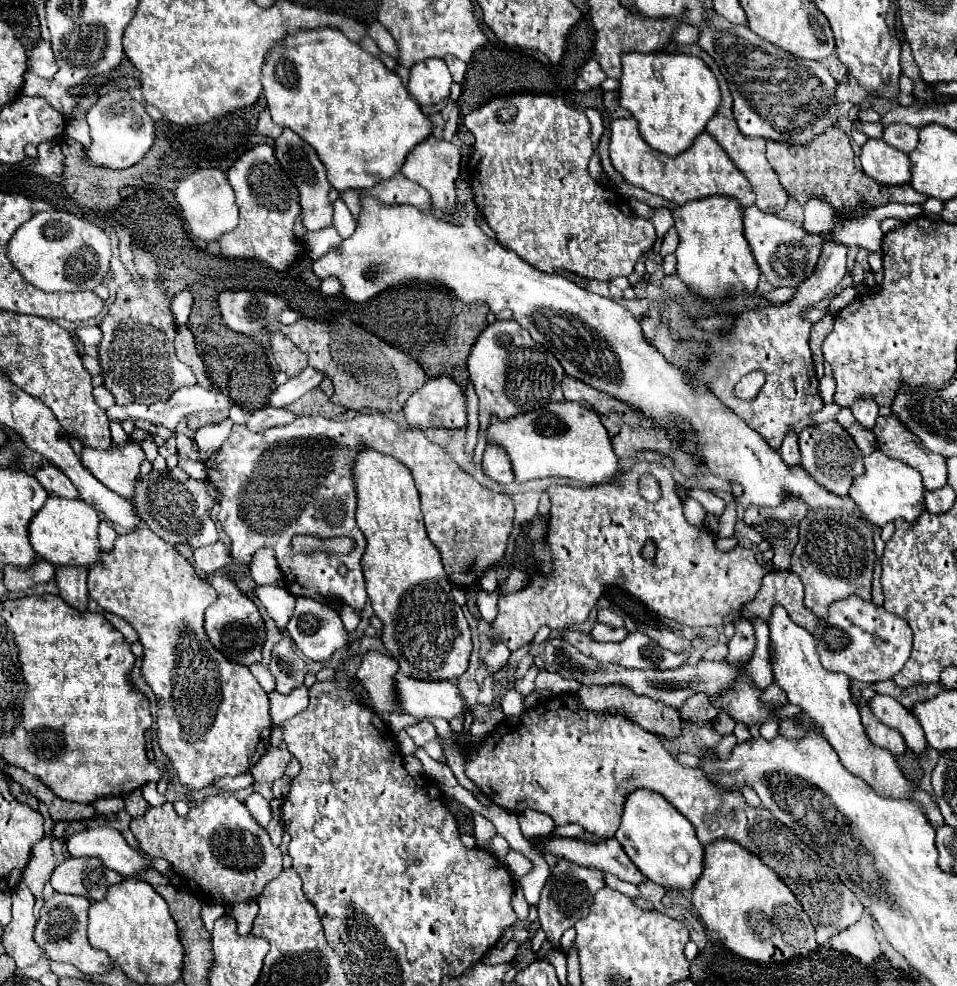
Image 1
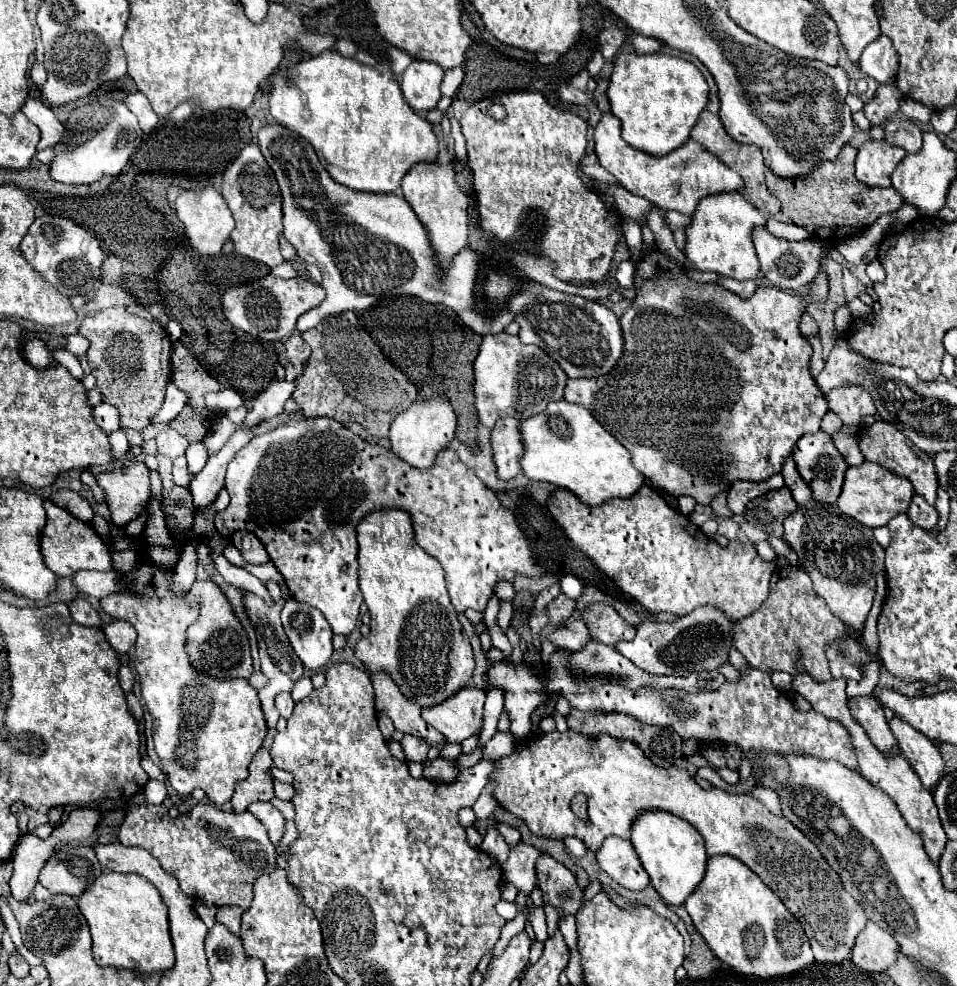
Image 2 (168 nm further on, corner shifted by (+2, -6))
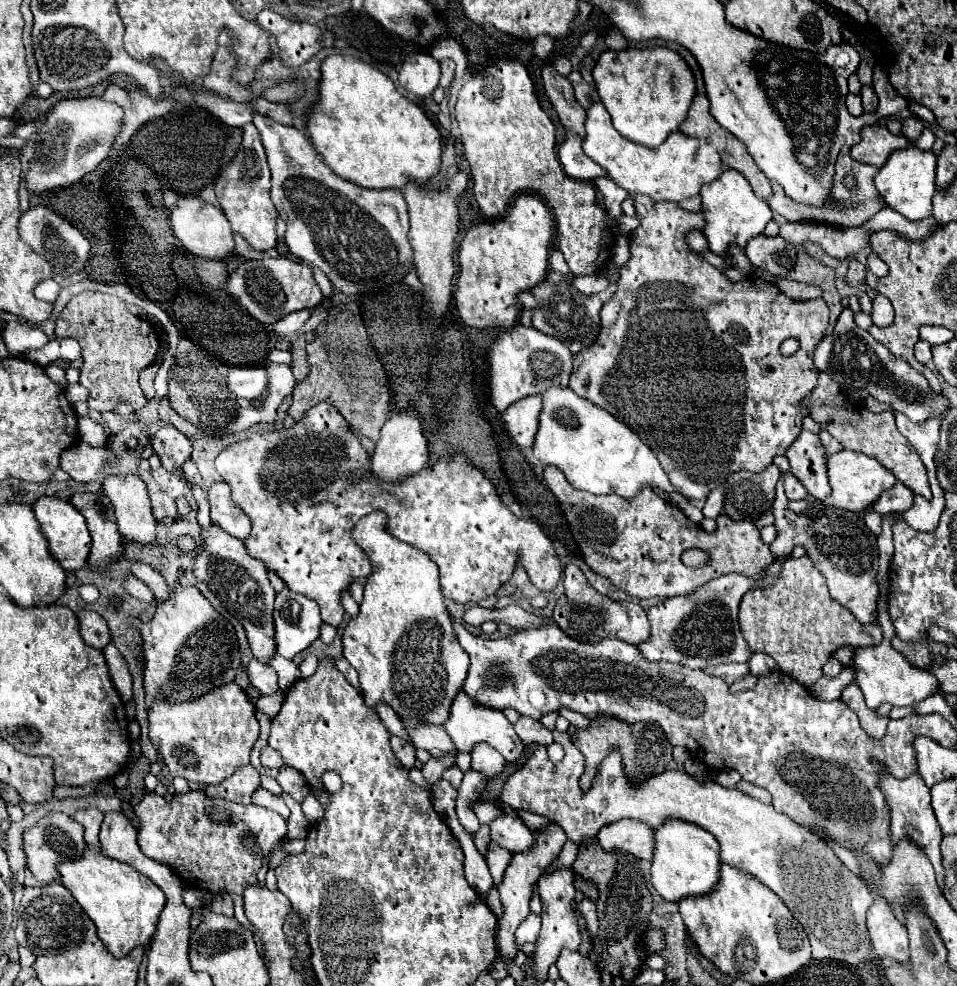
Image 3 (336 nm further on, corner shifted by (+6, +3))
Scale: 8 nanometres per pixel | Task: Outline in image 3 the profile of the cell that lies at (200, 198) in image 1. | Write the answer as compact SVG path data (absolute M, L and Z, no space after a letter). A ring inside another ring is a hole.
M184 196L172 210L172 228L182 246L192 252L194 256L208 258L208 260L222 260L234 250L234 234L230 228L228 218L220 208L204 202L196 196Z

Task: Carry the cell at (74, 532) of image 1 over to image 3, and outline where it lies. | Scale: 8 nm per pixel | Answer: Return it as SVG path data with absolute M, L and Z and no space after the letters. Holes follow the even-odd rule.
M74 506L60 510L34 510L34 516L60 566L66 572L84 568L90 554L90 534L84 516Z

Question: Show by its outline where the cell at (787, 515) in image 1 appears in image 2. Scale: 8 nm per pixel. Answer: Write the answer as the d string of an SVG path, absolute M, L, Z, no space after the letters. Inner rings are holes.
M782 487L778 491L766 493L764 497L758 497L756 501L750 501L744 517L748 523L762 529L764 533L772 533L784 539L782 523L796 509L798 509L798 503L794 501L792 493L786 487Z

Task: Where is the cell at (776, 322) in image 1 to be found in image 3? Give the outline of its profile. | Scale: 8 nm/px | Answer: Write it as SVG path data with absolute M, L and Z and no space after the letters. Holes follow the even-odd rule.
M644 194L634 196L634 206L636 214L640 218L640 226L630 234L630 260L620 268L620 280L618 280L618 290L614 296L602 306L600 310L600 334L592 348L584 348L582 352L576 354L574 358L574 370L570 376L570 390L574 390L578 396L590 400L592 404L606 408L616 416L618 420L624 420L630 428L638 432L638 436L650 444L650 448L656 452L670 484L682 492L688 500L704 500L716 486L720 486L732 472L738 470L752 470L752 472L762 472L768 464L772 464L772 458L778 454L784 454L788 446L798 438L802 430L802 420L808 416L808 410L802 408L802 398L812 392L818 380L818 368L812 362L812 354L816 344L824 338L824 322L822 322L822 332L818 332L808 324L808 300L796 302L782 294L772 282L750 274L744 276L740 282L730 282L720 270L710 266L704 258L700 258L694 250L690 250L686 236L692 230L702 230L704 228L704 214L702 212L686 212L682 210L676 202L654 202L652 198ZM786 338L796 338L800 342L800 348L792 356L784 356L780 352L780 344Z

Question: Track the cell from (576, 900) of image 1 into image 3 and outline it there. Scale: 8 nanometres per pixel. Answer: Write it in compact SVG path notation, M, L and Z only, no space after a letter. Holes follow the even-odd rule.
M502 812L488 826L490 826L492 840L502 844L510 852L524 852L524 848L532 846L534 836L530 828L520 818L514 818L512 814Z

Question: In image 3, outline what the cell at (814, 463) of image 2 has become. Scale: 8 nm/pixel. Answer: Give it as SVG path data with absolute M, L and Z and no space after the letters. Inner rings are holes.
M802 430L788 448L786 458L790 462L790 472L804 484L808 494L820 500L828 496L830 488L828 476L824 476L824 446L820 444L818 434Z

